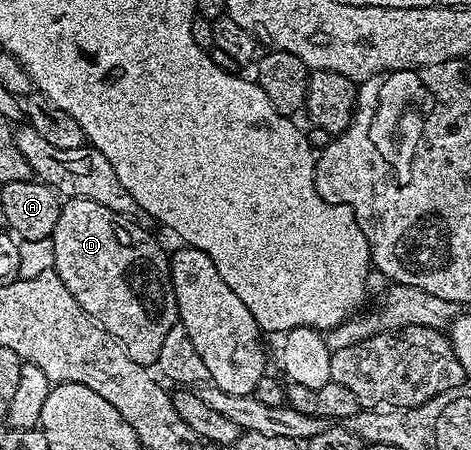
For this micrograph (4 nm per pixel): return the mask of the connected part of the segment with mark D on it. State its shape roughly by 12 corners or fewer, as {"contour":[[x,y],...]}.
{"contour":[[66,199],[53,271],[147,369],[178,322],[167,252]]}

